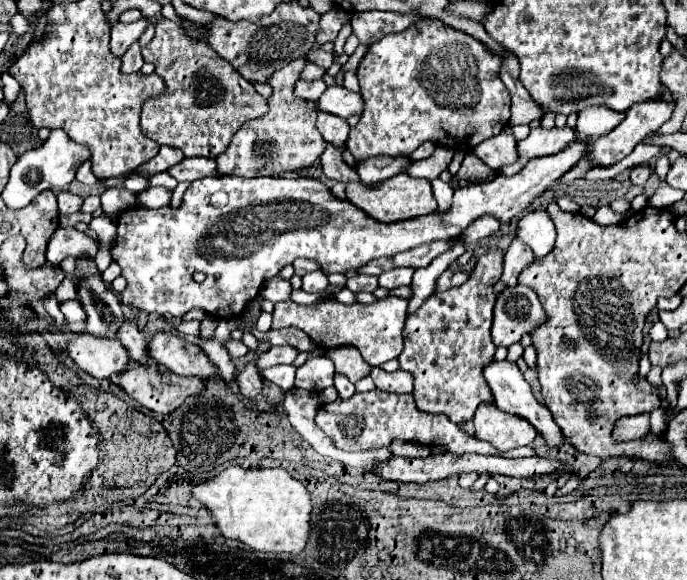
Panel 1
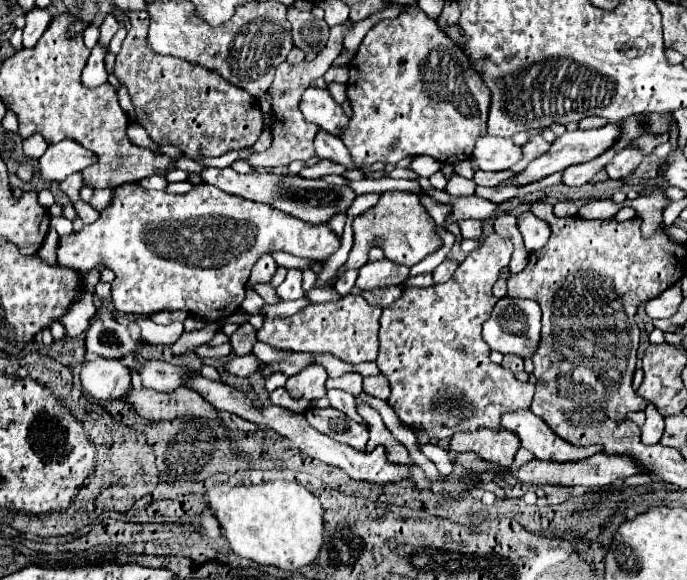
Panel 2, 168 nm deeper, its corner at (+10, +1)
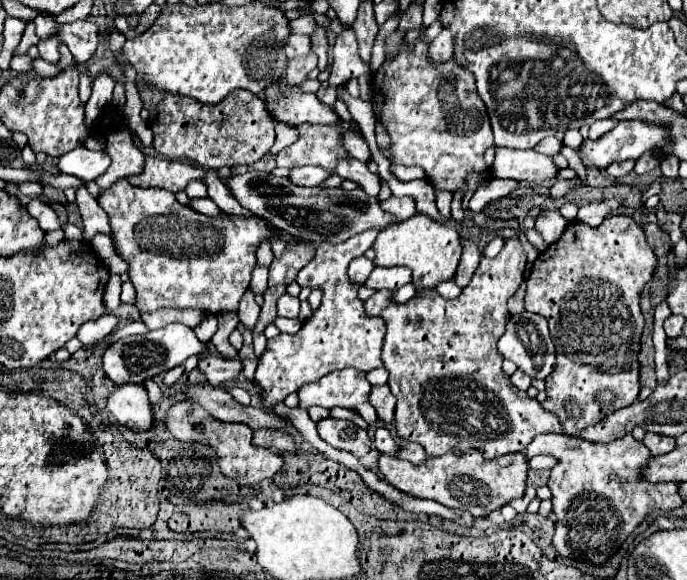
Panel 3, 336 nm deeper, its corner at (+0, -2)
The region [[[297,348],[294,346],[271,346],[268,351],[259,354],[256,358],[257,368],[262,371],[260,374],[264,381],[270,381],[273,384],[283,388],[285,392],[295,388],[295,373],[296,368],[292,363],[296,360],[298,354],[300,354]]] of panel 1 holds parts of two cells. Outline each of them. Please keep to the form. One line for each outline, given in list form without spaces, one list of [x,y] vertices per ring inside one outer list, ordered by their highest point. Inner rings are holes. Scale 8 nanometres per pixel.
[[[271,346],[268,351],[257,356],[257,368],[262,371],[269,366],[290,365],[300,353],[294,346]]]
[[[290,364],[269,366],[262,370],[260,375],[264,381],[270,381],[283,388],[285,392],[288,392],[295,388],[295,373],[295,366]]]

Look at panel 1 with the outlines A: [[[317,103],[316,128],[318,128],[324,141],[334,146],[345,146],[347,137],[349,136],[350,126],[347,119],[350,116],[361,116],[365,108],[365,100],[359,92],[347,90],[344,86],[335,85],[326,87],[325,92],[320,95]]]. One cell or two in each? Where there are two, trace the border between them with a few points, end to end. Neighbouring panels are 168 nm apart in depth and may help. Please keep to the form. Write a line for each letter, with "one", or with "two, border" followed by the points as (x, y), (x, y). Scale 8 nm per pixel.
A: two, border (317, 109), (329, 111), (346, 120)

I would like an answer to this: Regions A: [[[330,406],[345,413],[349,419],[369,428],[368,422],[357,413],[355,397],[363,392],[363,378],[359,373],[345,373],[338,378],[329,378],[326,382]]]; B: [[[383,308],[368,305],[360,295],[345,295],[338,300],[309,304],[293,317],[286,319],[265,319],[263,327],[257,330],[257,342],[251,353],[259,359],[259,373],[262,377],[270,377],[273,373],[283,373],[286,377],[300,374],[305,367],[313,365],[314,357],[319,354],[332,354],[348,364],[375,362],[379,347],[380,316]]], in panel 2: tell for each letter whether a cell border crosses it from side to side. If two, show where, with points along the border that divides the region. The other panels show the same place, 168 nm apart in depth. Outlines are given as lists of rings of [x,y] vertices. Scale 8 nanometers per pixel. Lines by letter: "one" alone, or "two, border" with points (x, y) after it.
A: two, border (327, 390), (330, 388), (343, 389), (354, 397)
B: two, border (257, 341), (289, 350), (293, 354), (274, 362), (260, 364)

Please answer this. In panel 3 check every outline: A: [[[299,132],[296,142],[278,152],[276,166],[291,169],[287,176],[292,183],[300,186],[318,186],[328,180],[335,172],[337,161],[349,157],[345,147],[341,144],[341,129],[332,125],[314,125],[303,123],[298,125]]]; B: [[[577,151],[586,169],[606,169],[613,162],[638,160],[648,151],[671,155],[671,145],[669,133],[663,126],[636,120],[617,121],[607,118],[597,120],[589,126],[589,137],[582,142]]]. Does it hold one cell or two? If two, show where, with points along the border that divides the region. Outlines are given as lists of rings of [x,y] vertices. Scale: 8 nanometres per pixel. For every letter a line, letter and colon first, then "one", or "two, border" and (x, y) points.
A: two, border (291, 169), (310, 164), (320, 165), (331, 173)
B: two, border (617, 121), (611, 129), (599, 137), (595, 139), (588, 137)

